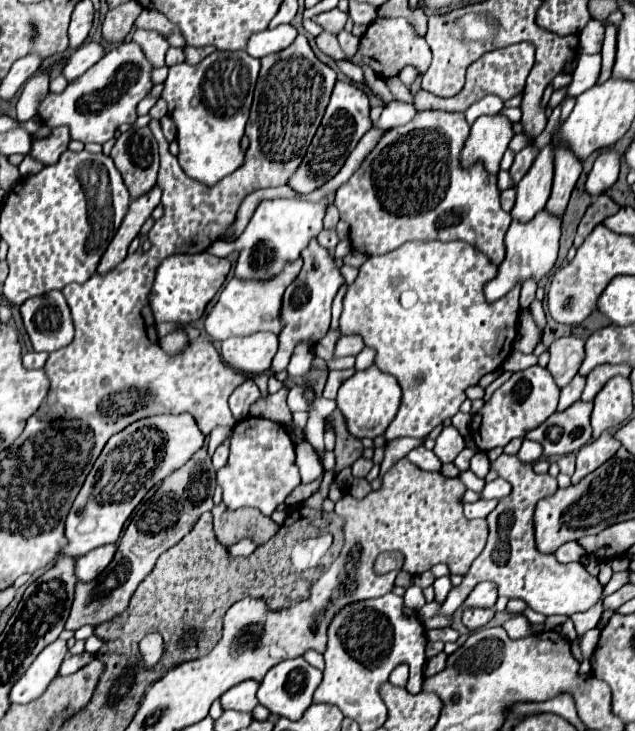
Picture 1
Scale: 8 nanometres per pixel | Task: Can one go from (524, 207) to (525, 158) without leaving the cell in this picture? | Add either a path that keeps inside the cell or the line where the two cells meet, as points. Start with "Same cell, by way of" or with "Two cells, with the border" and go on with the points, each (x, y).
Two cells, with the border (515, 184), (518, 184), (522, 177), (530, 170), (532, 163), (534, 163), (537, 154), (541, 150)

